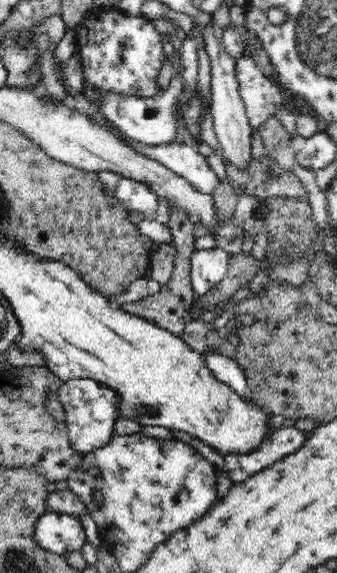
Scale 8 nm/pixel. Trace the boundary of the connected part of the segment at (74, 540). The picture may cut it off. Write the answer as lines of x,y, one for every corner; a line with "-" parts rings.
47,512
37,520
34,529
37,544
57,554
81,551
87,541
81,520
69,514

